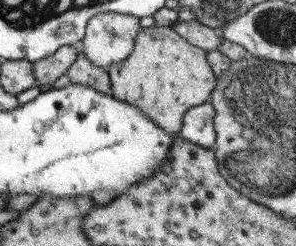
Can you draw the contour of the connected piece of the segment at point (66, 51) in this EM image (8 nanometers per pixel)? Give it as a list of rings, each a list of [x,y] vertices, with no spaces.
[[[61,46],[54,54],[32,62],[33,73],[38,85],[50,84],[60,75],[67,74],[68,69],[80,54],[80,47]]]

